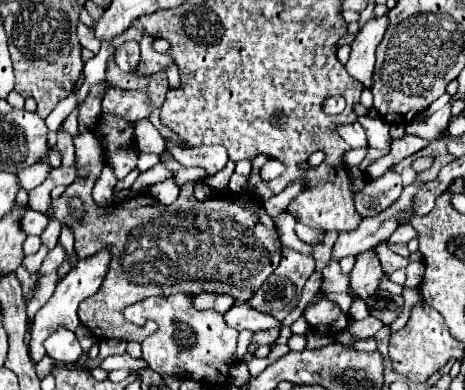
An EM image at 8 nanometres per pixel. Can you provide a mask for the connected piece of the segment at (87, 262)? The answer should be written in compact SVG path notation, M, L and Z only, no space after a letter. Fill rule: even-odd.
M105 247L101 249L99 253L95 255L89 255L89 257L83 257L83 259L77 259L77 265L59 281L53 297L37 311L37 315L33 317L33 331L31 331L31 343L29 343L29 353L31 353L31 359L35 363L39 363L43 357L45 357L45 347L43 347L43 341L57 329L65 327L65 329L77 329L81 325L79 321L79 315L77 315L77 309L79 309L79 303L91 295L97 293L97 289L101 287L101 281L103 277L107 275L109 271L109 263L111 263L111 249Z

